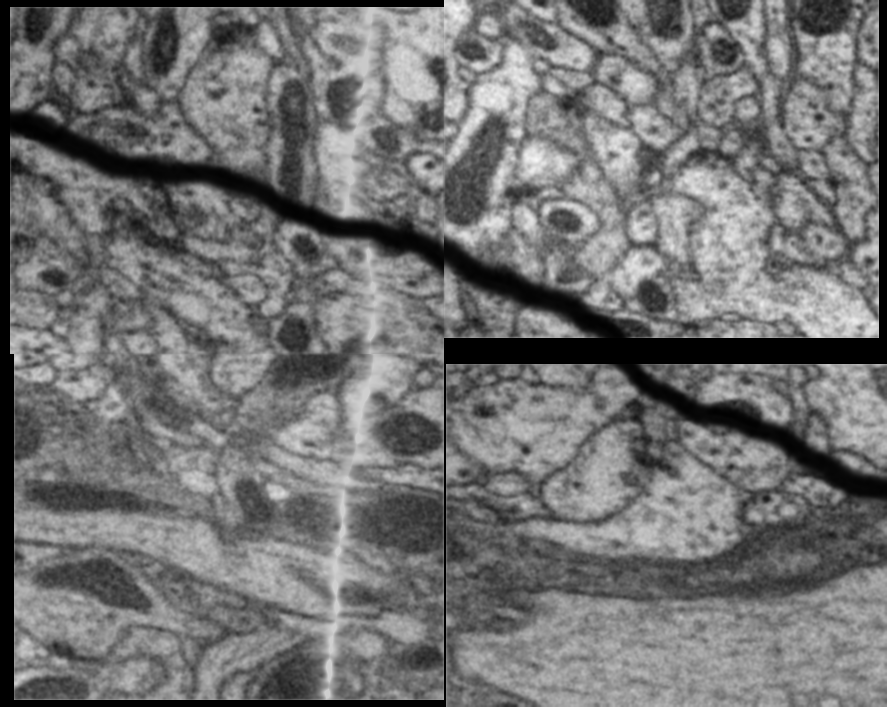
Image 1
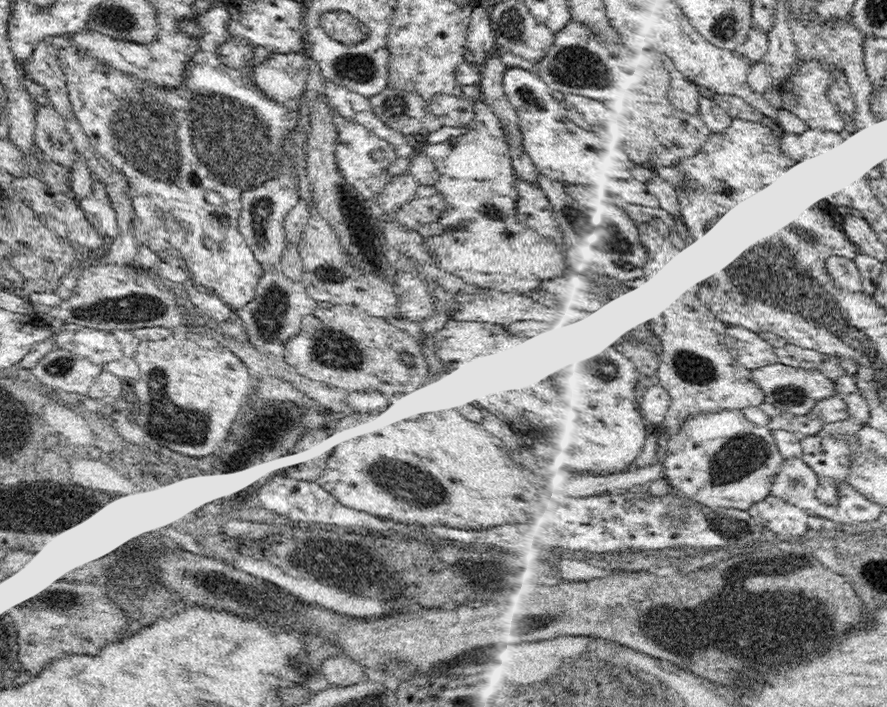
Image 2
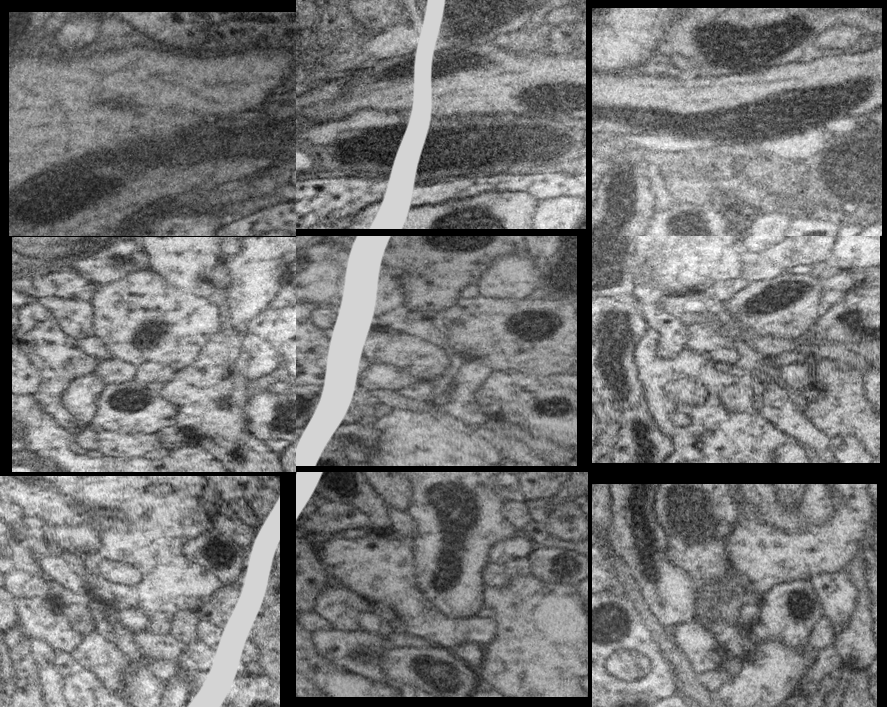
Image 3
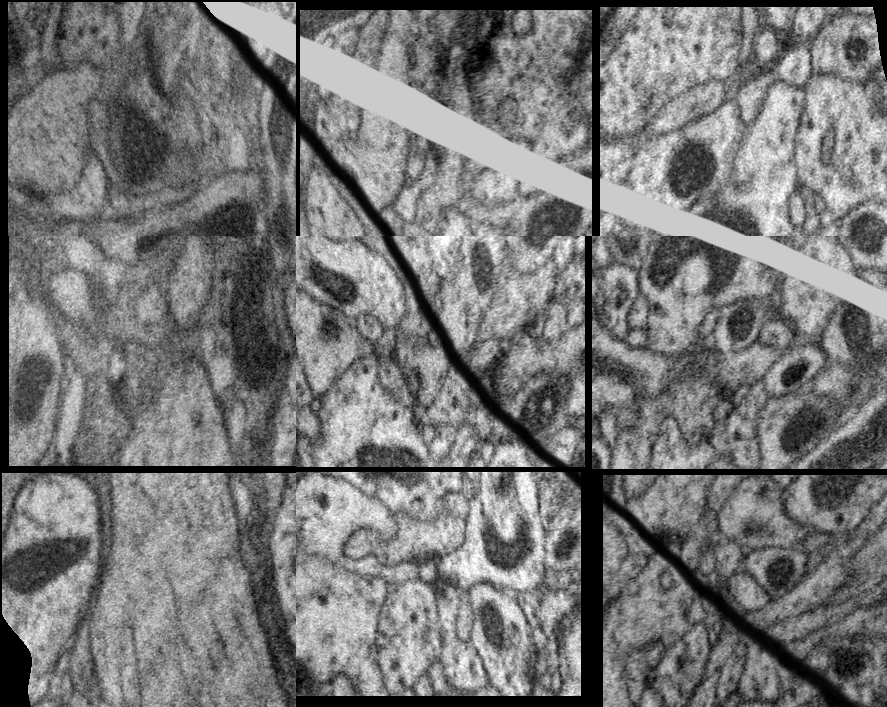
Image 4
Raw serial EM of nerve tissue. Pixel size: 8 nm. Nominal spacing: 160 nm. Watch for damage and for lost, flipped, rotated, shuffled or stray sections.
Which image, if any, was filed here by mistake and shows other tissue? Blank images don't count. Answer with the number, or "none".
none

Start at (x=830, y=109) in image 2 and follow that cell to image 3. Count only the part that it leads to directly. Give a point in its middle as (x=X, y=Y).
(x=108, y=664)

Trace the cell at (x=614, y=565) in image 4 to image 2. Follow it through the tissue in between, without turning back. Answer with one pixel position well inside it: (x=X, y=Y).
(x=697, y=368)

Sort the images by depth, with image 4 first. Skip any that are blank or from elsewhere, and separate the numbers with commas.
4, 1, 3, 2

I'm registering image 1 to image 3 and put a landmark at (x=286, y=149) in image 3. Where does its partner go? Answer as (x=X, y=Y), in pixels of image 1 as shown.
(x=549, y=591)

